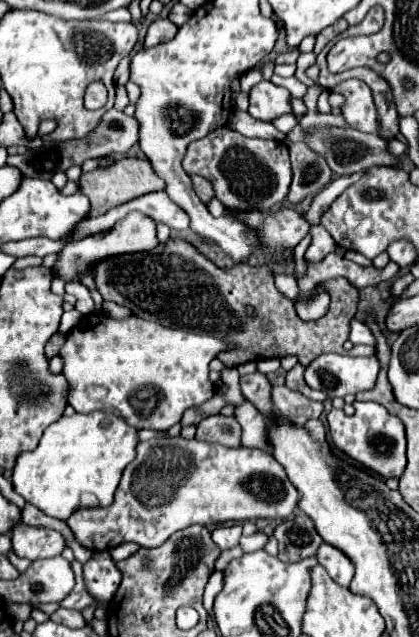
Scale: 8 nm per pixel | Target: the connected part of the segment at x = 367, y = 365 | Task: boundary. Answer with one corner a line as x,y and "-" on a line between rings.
319,355
309,369
305,369
305,381
311,389
327,393
327,397
345,397
347,393
357,395
359,391
371,391
377,383
381,363
377,355
371,357
347,357
347,355

